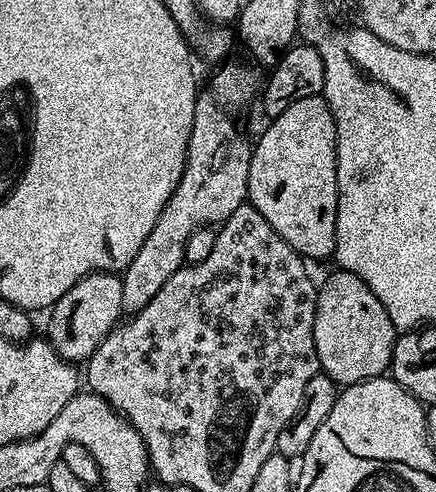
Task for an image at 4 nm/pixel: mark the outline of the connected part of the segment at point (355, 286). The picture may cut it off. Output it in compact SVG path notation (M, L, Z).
M335 270L324 284L320 283L315 298L315 321L313 322L313 342L317 346L317 358L322 375L328 376L340 386L360 384L363 380L371 380L375 376L382 376L391 367L391 355L395 349L397 333L393 322L389 322L389 314L385 314L385 306L357 278L357 274Z

